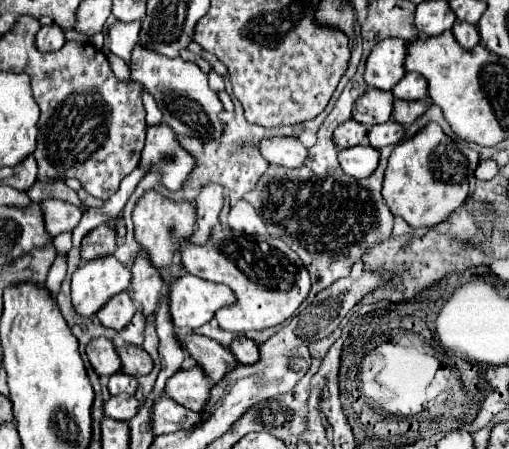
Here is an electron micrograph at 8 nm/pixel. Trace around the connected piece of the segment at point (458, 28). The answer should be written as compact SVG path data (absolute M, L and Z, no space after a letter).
M455 21L453 25L453 35L457 39L457 43L463 47L463 49L473 49L481 37L479 37L479 31L475 25L469 25L469 23L463 23L463 21Z

